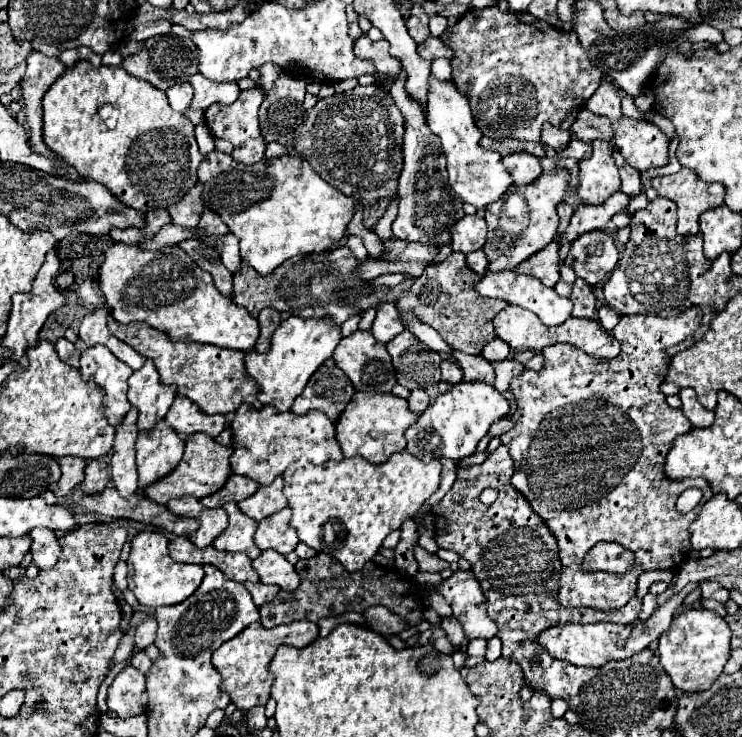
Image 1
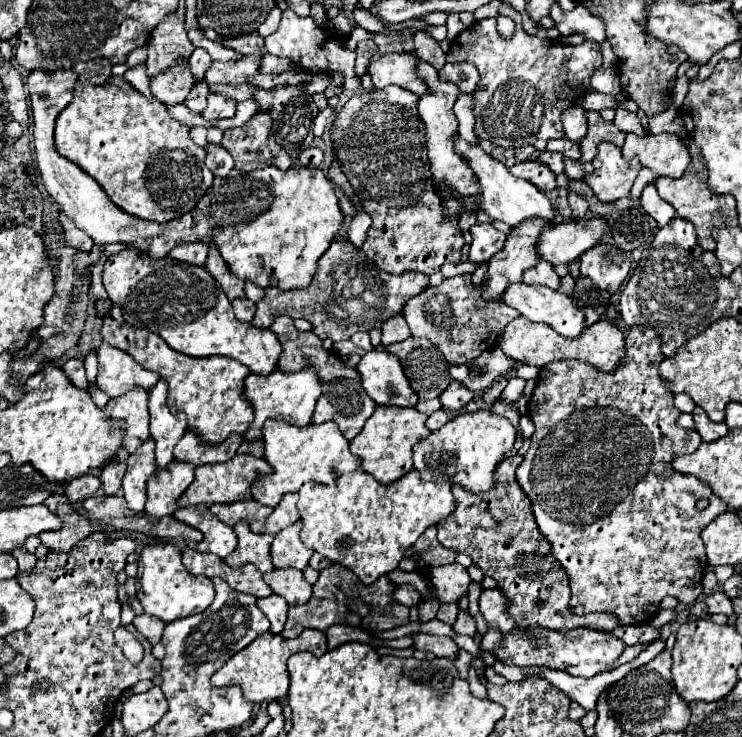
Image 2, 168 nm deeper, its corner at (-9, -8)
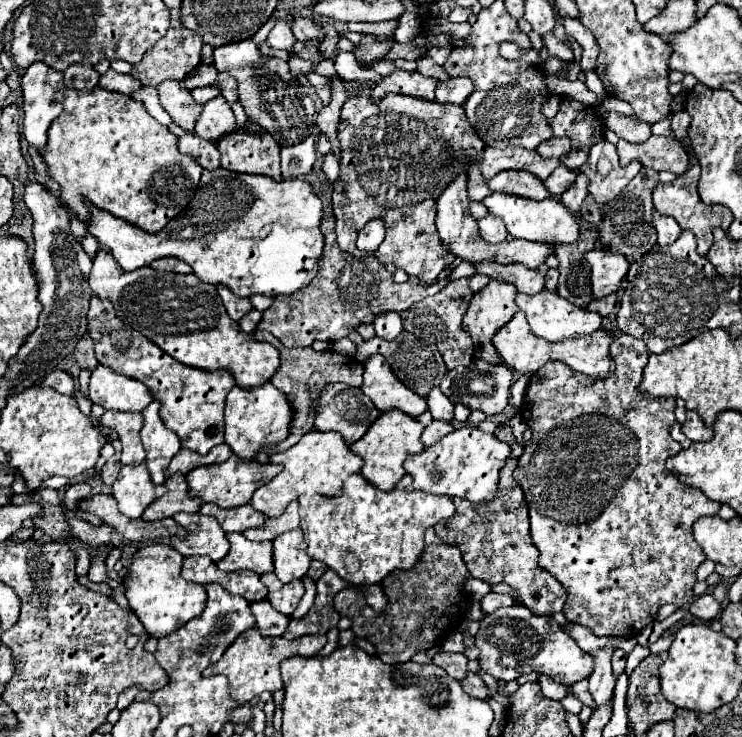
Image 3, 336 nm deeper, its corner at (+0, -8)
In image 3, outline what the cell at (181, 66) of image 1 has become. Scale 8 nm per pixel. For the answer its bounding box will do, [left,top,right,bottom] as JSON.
[158,81,202,131]

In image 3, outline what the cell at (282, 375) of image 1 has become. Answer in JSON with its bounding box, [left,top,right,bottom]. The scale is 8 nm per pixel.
[224,383,290,461]

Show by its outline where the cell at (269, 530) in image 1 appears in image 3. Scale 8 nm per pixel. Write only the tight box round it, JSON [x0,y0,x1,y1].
[274,529,312,583]

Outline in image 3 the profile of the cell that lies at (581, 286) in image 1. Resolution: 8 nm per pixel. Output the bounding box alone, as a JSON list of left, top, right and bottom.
[554,229,598,307]

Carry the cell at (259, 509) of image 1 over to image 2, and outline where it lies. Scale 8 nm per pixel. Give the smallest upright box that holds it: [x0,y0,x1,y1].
[251,493,299,535]

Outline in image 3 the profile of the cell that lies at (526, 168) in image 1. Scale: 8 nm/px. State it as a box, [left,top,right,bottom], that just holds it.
[488,171,550,199]

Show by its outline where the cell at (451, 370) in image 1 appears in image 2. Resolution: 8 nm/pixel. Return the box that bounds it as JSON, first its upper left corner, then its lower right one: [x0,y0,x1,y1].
[439,381,467,411]

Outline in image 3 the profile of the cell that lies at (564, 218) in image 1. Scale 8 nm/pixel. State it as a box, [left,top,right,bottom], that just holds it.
[560,171,588,213]

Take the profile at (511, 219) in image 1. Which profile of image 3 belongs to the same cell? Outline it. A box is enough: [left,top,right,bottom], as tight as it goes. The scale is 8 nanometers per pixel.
[462,281,518,365]

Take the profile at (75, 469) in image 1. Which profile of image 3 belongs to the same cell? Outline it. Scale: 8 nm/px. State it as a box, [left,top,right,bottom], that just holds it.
[62,483,92,511]

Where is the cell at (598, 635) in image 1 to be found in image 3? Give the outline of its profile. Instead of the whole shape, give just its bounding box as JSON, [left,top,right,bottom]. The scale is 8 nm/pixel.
[476,605,594,685]

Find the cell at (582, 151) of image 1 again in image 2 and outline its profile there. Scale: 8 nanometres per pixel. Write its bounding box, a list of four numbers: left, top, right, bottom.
[563,159,593,179]

